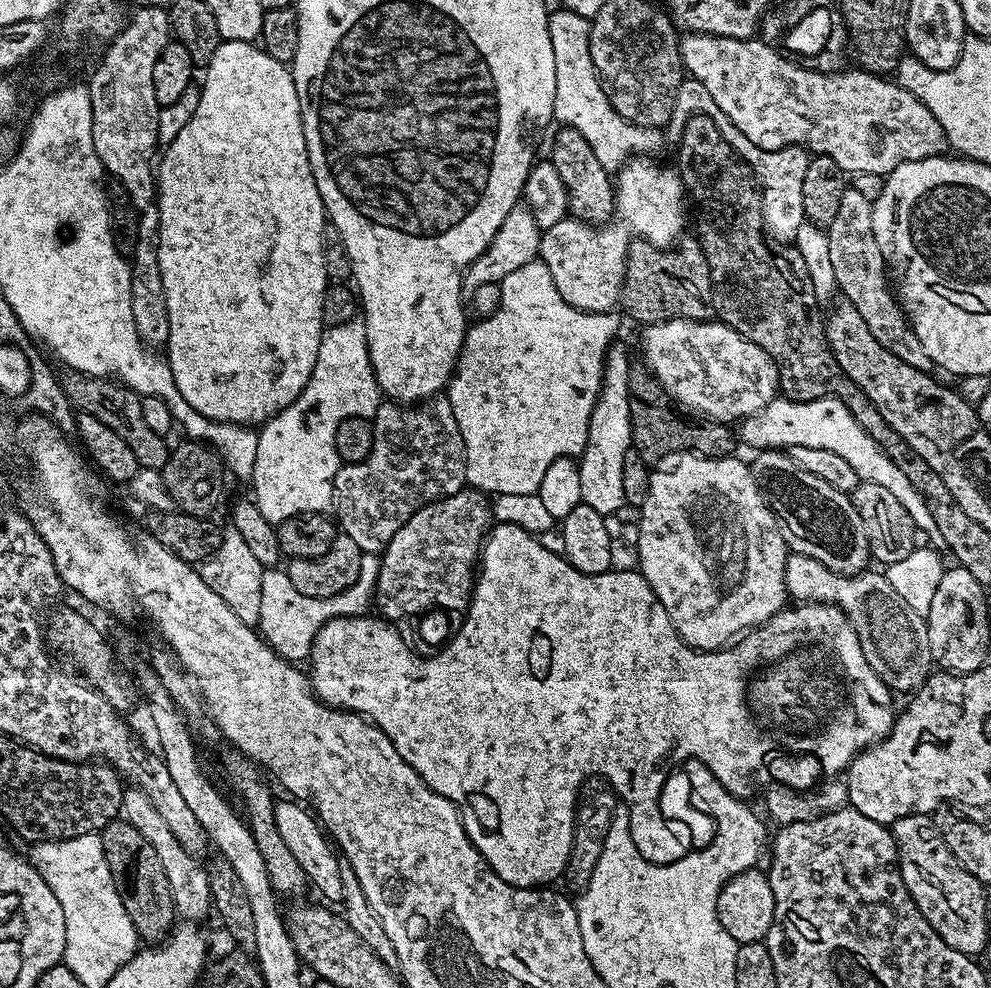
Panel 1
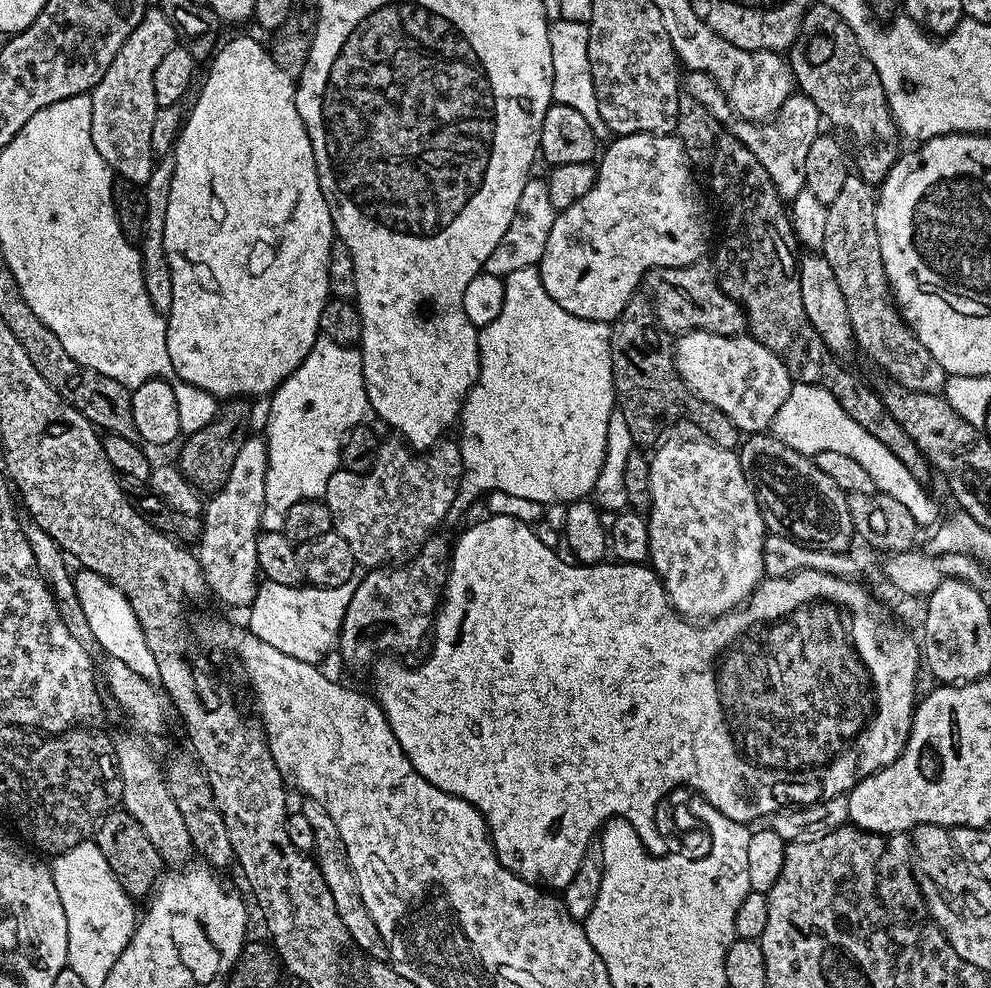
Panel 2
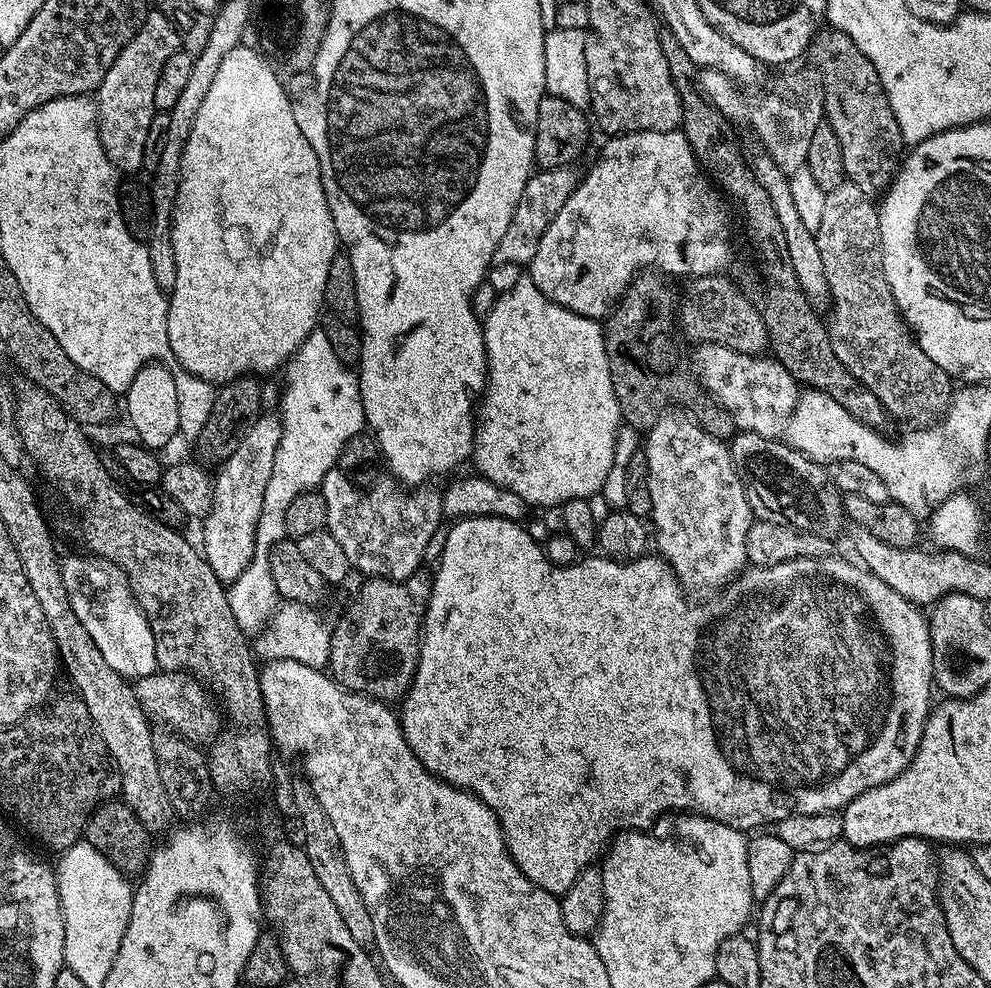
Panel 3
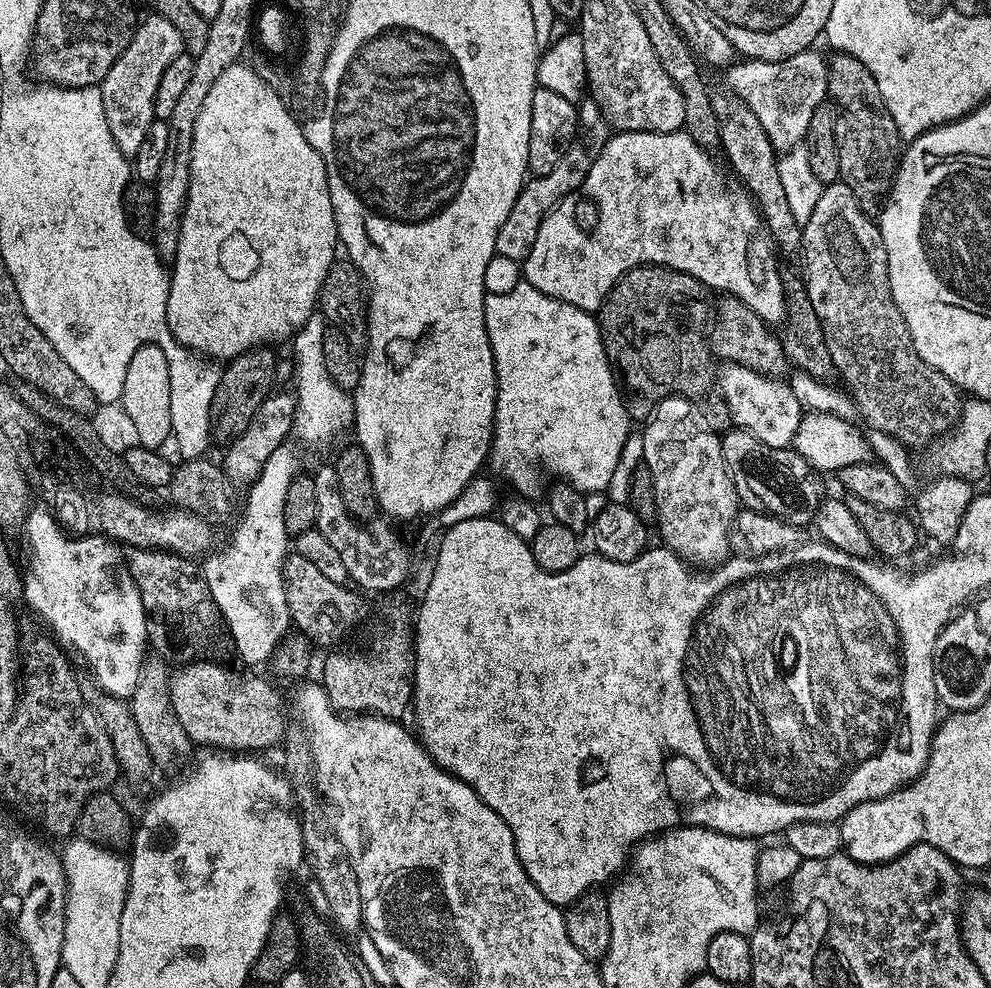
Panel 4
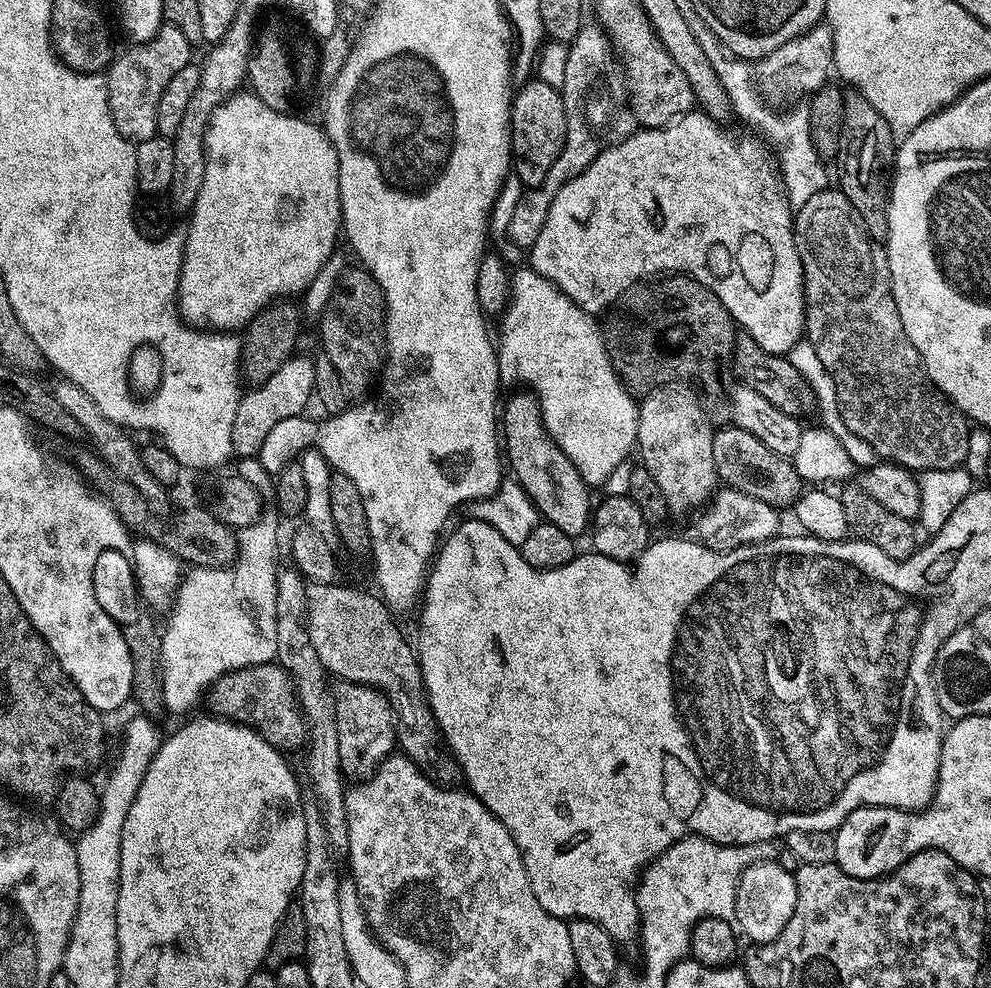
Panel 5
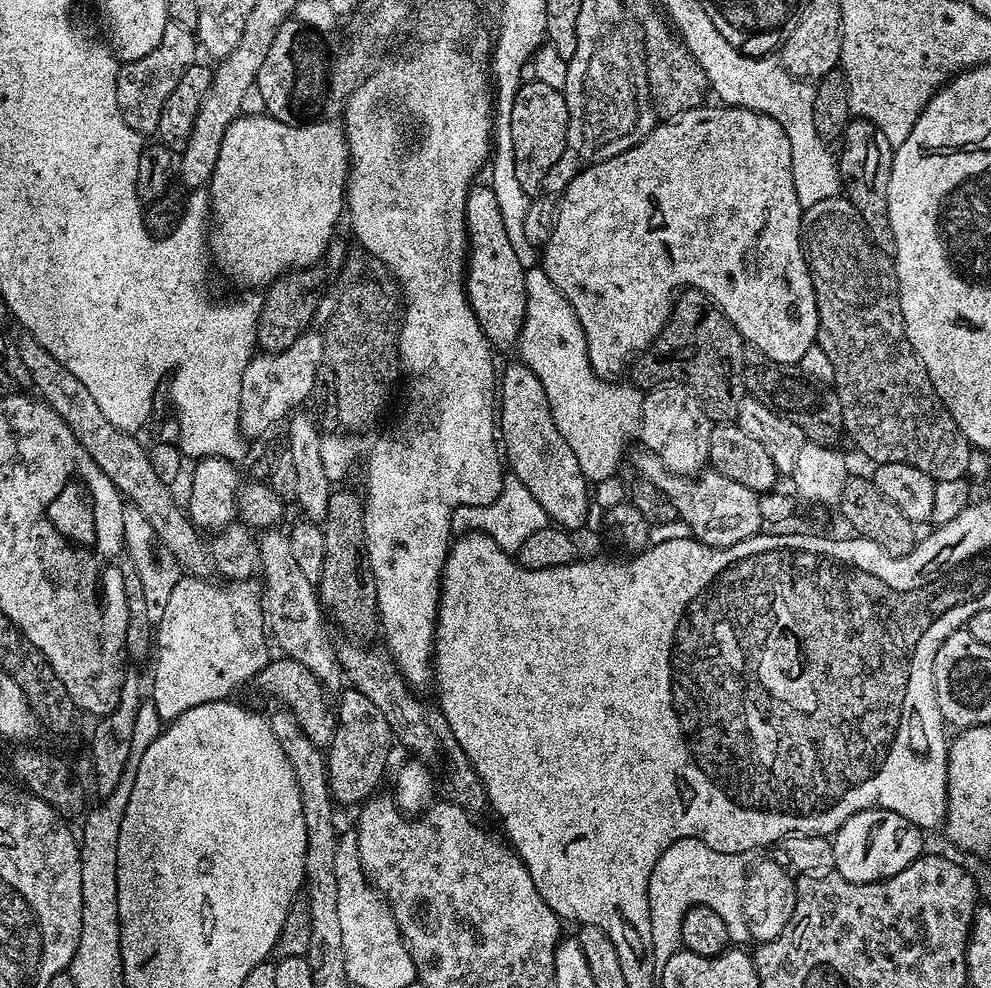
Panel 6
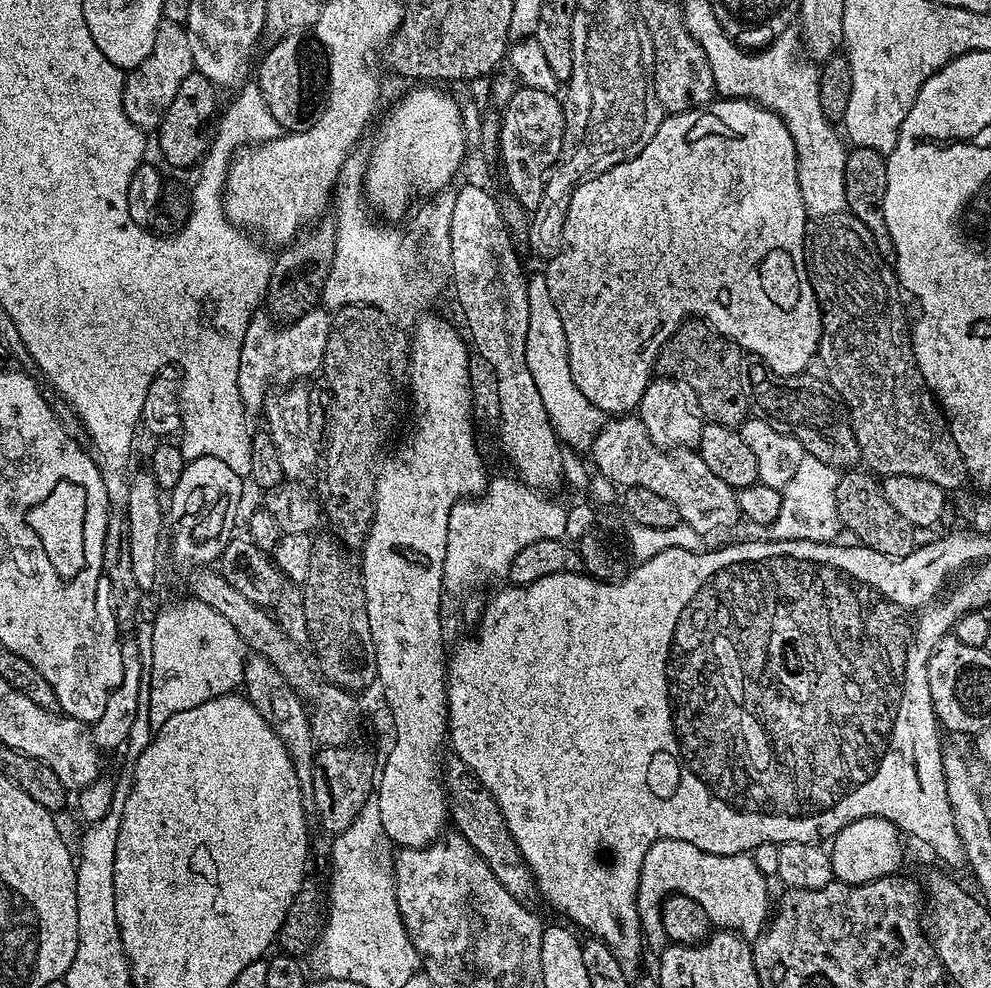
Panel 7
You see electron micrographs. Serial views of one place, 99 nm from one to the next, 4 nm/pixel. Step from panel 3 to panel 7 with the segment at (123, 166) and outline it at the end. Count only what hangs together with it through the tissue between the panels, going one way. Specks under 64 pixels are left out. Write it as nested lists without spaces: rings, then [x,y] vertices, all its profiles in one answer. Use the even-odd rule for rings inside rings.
[[[162,19],[154,34],[154,46],[150,54],[140,65],[127,73],[122,94],[126,118],[130,118],[133,126],[145,134],[151,133],[151,128],[152,131],[159,129],[170,102],[174,100],[174,94],[178,92],[178,86],[182,84],[182,78],[186,78],[186,74],[190,74],[193,70],[185,25]]]

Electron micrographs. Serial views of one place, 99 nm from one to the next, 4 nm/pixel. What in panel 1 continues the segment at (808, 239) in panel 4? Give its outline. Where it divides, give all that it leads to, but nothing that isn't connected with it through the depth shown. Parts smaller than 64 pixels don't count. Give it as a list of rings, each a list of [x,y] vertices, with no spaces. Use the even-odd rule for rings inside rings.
[[[853,186],[845,187],[842,202],[838,206],[838,214],[834,214],[834,222],[826,225],[830,244],[831,265],[837,279],[837,289],[843,299],[848,300],[862,314],[862,322],[866,322],[866,330],[874,334],[890,354],[902,358],[910,366],[926,373],[933,371],[932,359],[922,350],[922,342],[918,342],[918,334],[914,334],[904,309],[900,307],[893,289],[890,287],[890,276],[882,258],[882,250],[878,250],[878,238],[874,238],[873,202],[864,197]]]

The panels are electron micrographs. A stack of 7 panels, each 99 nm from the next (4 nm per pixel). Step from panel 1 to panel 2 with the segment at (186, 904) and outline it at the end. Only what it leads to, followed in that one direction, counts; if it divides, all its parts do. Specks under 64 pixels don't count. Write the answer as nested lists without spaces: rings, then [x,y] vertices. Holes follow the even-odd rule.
[[[116,736],[116,764],[120,767],[120,777],[122,778],[122,794],[120,804],[123,811],[128,812],[146,830],[146,838],[150,838],[150,843],[154,845],[154,850],[158,850],[161,861],[168,866],[180,866],[189,855],[193,855],[192,839],[190,830],[186,830],[186,821],[182,819],[182,814],[170,798],[170,790],[164,781],[164,774],[161,765],[156,764],[152,757],[152,752],[140,740],[127,740],[124,736]]]

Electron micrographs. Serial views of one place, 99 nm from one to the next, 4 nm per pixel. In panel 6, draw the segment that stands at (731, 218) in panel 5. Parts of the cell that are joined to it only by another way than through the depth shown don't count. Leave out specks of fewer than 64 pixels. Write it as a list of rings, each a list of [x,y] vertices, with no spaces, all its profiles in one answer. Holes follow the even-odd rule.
[[[701,106],[691,108],[689,112],[684,112],[681,116],[669,119],[667,122],[660,122],[660,125],[653,130],[652,133],[641,135],[640,141],[630,146],[629,149],[622,150],[621,153],[614,154],[613,157],[605,160],[597,160],[595,164],[590,164],[584,168],[568,183],[562,195],[559,197],[560,209],[555,209],[554,219],[552,221],[552,233],[548,239],[548,243],[542,248],[542,267],[544,273],[547,274],[553,287],[557,292],[567,300],[569,307],[572,308],[573,315],[576,316],[580,323],[580,328],[584,332],[584,340],[588,344],[588,361],[592,367],[592,373],[601,378],[616,378],[620,371],[627,369],[631,365],[633,359],[640,355],[644,349],[652,345],[656,335],[662,331],[664,325],[668,323],[668,313],[671,312],[674,303],[674,297],[681,290],[695,290],[703,292],[721,312],[725,318],[732,323],[740,335],[744,337],[749,345],[752,344],[761,352],[765,361],[774,364],[783,364],[785,366],[799,365],[800,359],[809,350],[812,345],[816,344],[816,331],[818,330],[818,306],[814,298],[814,286],[812,285],[812,276],[808,273],[808,263],[804,260],[804,249],[800,246],[800,218],[802,209],[798,202],[798,194],[794,194],[794,174],[792,173],[792,155],[790,154],[790,138],[786,138],[786,130],[782,130],[782,126],[778,122],[774,122],[774,118],[762,115],[761,112],[751,112],[745,108],[733,108],[731,106],[715,106],[716,108],[708,108],[709,106]]]

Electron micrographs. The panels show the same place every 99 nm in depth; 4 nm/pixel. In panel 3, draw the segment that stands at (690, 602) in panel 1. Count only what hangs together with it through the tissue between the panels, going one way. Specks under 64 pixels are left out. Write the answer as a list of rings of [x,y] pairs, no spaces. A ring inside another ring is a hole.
[[[672,406],[661,412],[654,426],[647,429],[642,450],[650,466],[650,524],[656,527],[659,555],[667,560],[681,585],[715,589],[727,584],[745,567],[746,530],[754,519],[752,507],[748,505],[744,487],[728,453],[728,444],[706,434],[691,412]]]

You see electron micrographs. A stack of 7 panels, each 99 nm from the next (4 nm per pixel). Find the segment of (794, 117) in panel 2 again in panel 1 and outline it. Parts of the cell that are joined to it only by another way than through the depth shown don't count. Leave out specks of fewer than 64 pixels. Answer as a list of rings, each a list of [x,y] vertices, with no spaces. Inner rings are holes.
[[[738,126],[732,128],[732,140],[744,140],[745,160],[752,173],[756,175],[756,183],[760,186],[760,201],[762,202],[762,214],[766,221],[766,232],[773,241],[780,244],[791,245],[798,234],[798,228],[806,223],[804,207],[802,206],[802,181],[806,179],[806,166],[810,159],[807,148],[791,144],[778,150],[762,150],[762,146],[754,146]]]

